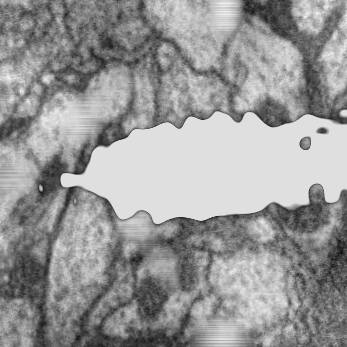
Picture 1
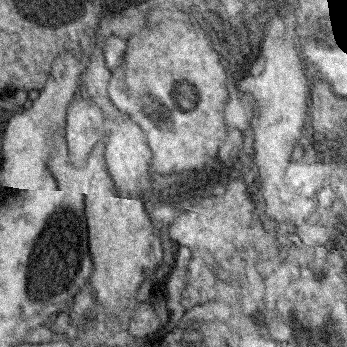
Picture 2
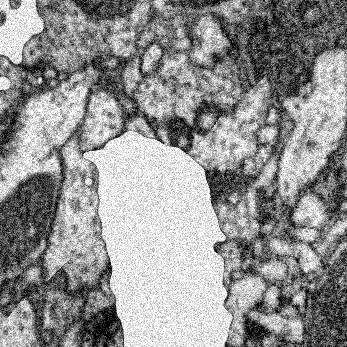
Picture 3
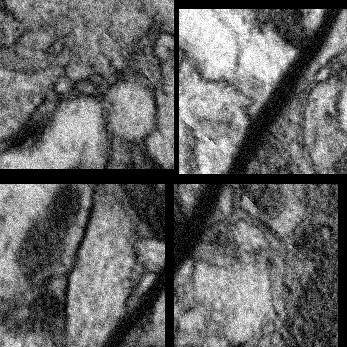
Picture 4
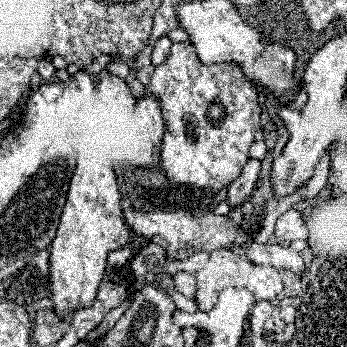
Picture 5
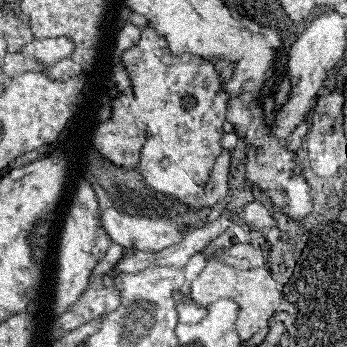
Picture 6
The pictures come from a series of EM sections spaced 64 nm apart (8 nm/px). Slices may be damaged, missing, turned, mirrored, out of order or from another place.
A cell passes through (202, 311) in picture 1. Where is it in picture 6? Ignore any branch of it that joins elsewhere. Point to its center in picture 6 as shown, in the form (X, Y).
(189, 313)

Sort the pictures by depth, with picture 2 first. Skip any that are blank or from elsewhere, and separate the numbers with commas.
2, 3, 5, 6, 4, 1

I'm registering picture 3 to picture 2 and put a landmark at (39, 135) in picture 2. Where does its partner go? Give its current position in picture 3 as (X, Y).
(56, 117)

